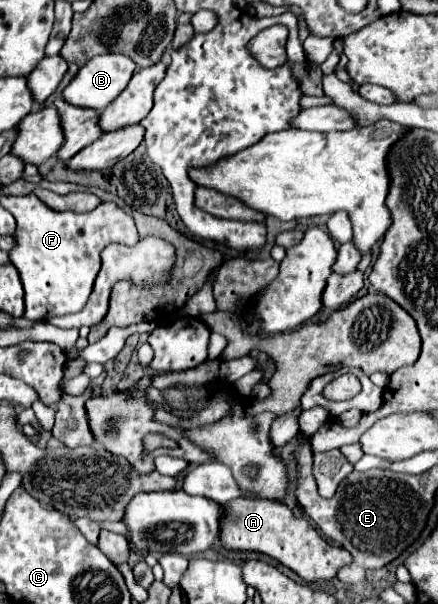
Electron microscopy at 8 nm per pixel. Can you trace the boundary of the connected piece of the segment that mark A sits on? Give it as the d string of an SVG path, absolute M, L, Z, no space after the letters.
M235 499L223 507L231 511L227 513L223 527L221 527L223 529L221 541L227 549L267 553L279 563L293 569L307 583L321 581L321 579L333 579L341 567L351 563L351 555L343 547L337 547L325 541L307 519L295 517L293 511L279 501Z

